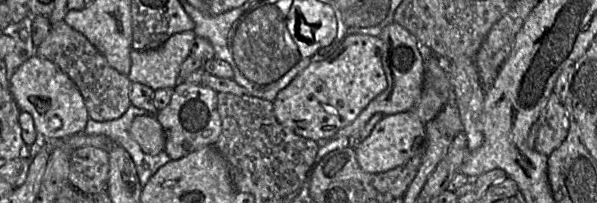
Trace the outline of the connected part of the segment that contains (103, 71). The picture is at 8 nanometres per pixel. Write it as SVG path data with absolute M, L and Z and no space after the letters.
M64 20L51 25L37 48L37 55L54 63L73 81L83 97L90 119L99 122L117 119L131 105L129 93L132 83L128 77L112 68L89 40Z

